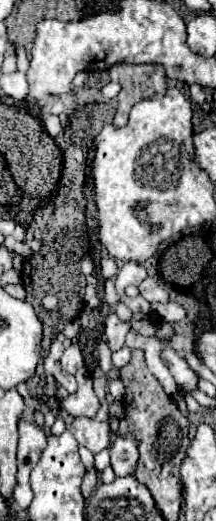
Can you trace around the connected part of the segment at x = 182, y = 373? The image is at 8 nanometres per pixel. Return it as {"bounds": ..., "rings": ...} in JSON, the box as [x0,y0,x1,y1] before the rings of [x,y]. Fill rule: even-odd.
{"bounds":[161,346,199,396],"rings":[[[171,346],[163,348],[161,358],[169,366],[169,370],[171,370],[171,374],[175,378],[175,382],[177,382],[177,392],[181,396],[187,396],[187,394],[191,394],[191,392],[197,390],[199,376],[193,372],[193,368],[183,358],[177,356],[177,352]]]}

